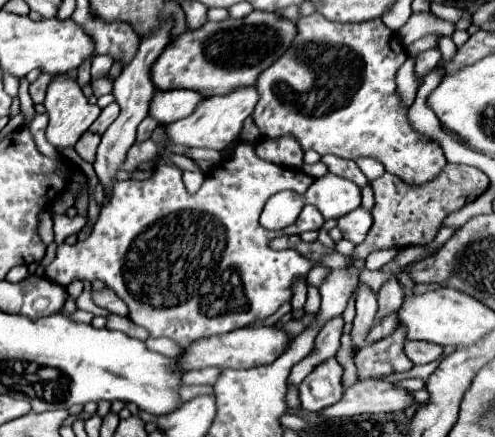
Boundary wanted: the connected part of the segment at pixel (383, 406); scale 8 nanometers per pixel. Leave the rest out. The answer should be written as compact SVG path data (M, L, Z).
M356 381L350 385L342 399L326 409L320 415L328 419L354 417L362 413L394 413L412 405L412 395L406 389L400 389L386 381Z

